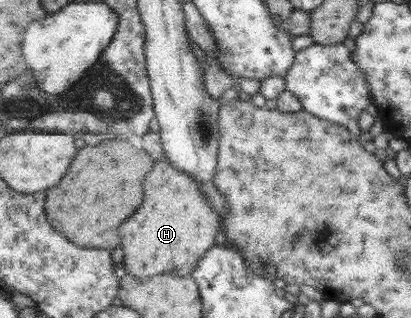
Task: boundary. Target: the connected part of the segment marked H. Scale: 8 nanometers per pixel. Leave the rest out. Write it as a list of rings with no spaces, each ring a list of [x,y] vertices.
[[[165,155],[156,161],[152,174],[148,174],[144,190],[144,206],[140,206],[140,210],[128,218],[120,230],[125,271],[138,279],[165,273],[180,276],[192,274],[200,259],[217,244],[216,236],[221,228],[219,214],[203,195],[201,184],[187,172],[172,166]]]

